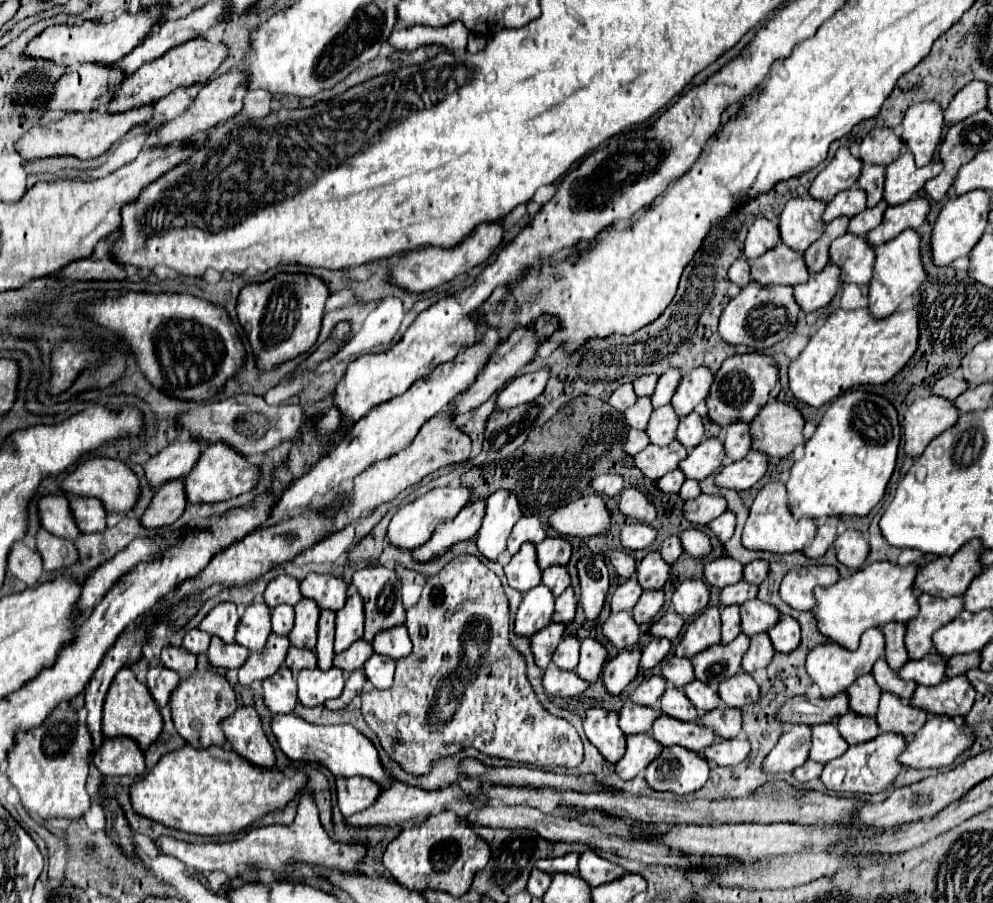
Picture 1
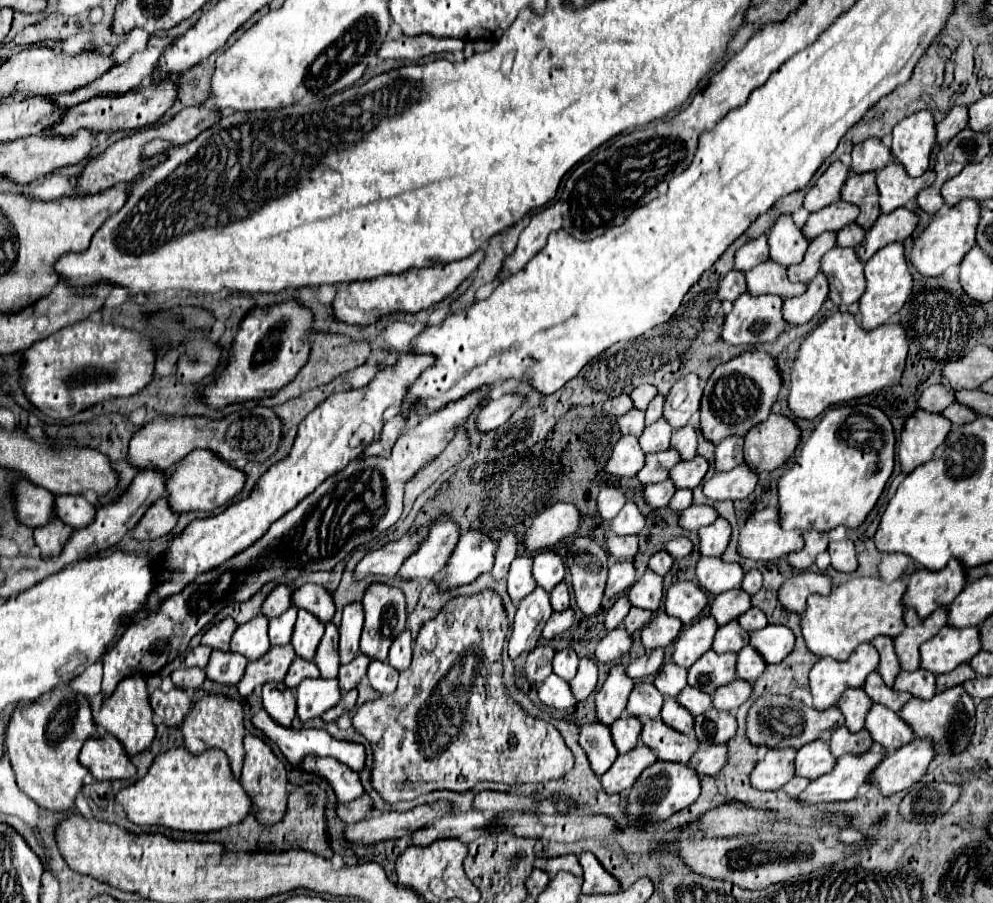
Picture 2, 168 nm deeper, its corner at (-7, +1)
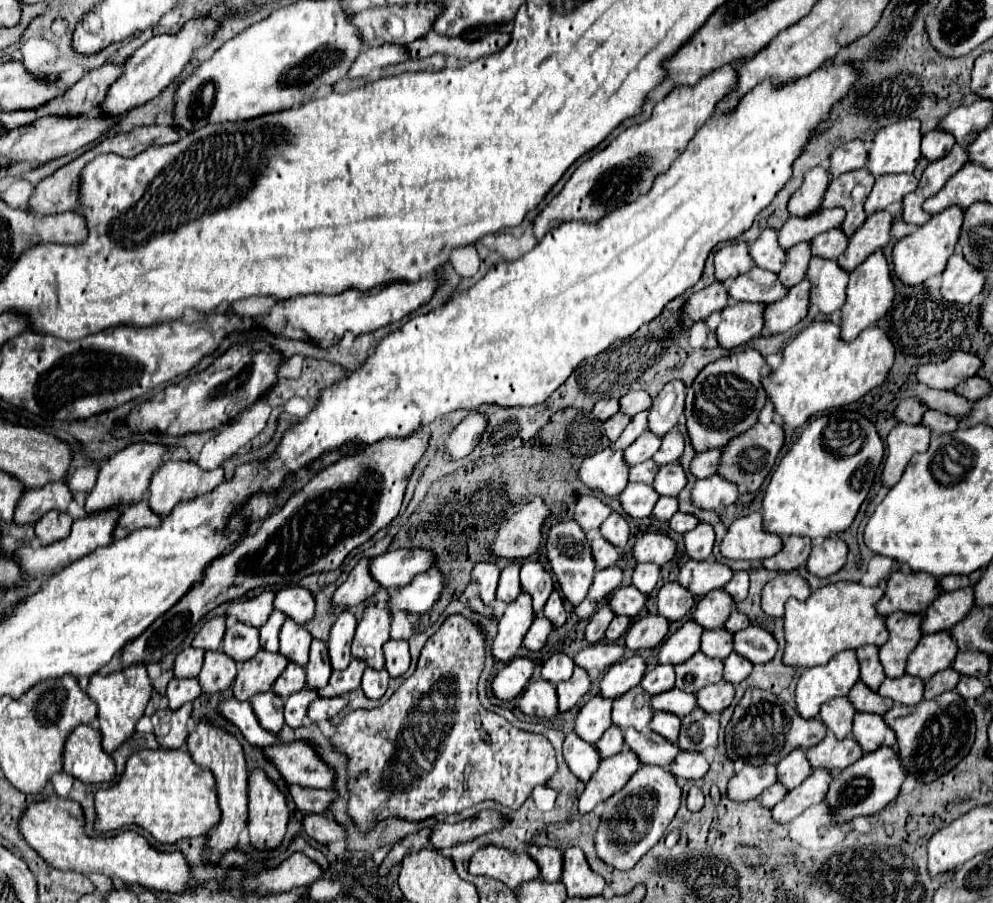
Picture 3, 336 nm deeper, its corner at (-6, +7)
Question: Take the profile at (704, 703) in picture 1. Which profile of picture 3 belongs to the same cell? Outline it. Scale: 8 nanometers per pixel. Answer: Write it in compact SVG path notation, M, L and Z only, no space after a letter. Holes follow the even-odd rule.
M675 687L673 691L665 691L665 693L651 697L651 707L683 717L691 713L697 707L697 703L695 703L695 695L687 695Z

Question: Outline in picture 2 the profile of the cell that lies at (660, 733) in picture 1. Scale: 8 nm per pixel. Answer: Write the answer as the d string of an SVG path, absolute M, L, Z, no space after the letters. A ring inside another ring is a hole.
M642 721L640 741L654 751L658 761L672 763L688 763L688 757L698 749L698 741L692 735L676 733L662 721Z

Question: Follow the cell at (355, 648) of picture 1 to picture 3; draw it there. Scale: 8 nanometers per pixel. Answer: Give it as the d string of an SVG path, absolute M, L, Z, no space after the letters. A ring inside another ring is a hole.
M351 659L349 667L343 671L333 671L329 683L325 689L319 689L321 697L337 697L337 695L347 695L353 689L357 689L361 685L361 675L365 671L367 663L363 663L361 659Z

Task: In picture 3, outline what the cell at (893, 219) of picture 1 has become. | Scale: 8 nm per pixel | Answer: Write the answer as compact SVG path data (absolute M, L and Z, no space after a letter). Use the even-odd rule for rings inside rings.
M879 211L869 215L863 227L851 237L847 251L837 259L839 265L847 271L853 271L873 251L883 249L891 241L891 225L893 225L893 215L889 211Z

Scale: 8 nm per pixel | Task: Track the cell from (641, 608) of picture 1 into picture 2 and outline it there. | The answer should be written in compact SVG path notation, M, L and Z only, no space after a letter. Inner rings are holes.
M630 609L630 613L624 617L624 629L628 633L634 633L634 631L642 629L650 619L652 619L652 611L646 611L646 609Z

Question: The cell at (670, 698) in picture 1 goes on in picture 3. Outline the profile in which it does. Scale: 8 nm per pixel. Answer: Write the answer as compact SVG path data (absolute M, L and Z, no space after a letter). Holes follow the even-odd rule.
M657 711L651 719L651 731L663 735L665 739L669 739L671 743L675 743L675 739L679 739L679 727L681 727L681 719L675 715L667 715L663 711Z

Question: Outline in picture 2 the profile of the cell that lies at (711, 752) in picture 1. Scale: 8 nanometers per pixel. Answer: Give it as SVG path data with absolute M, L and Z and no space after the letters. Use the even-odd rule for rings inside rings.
M712 745L708 749L698 749L688 765L702 775L716 775L726 765L726 745Z

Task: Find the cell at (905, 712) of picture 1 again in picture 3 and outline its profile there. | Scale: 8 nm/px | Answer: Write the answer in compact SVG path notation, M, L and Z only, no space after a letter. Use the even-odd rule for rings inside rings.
M857 713L853 721L853 737L865 751L875 751L883 745L895 747L895 731L883 723L883 715Z

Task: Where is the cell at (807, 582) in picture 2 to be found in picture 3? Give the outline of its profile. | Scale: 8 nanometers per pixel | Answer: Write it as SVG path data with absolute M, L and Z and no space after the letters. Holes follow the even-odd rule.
M783 573L775 579L771 579L765 587L763 587L763 595L761 595L761 605L763 611L771 617L783 617L785 611L785 601L789 597L797 597L799 601L805 601L811 595L811 587L809 583L799 577L799 575L791 575L791 573Z

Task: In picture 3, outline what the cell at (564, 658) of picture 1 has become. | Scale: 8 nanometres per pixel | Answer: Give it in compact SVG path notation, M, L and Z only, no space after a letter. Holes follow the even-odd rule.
M555 653L553 657L549 657L545 661L541 675L543 675L543 679L547 679L551 683L559 683L559 681L565 681L573 675L573 667L575 667L575 663L569 655Z

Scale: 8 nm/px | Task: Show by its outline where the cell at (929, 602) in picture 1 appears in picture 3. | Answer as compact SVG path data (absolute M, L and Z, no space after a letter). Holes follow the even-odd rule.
M901 611L887 615L889 641L879 651L879 659L887 677L901 677L905 673L903 667L907 655L911 655L913 647L923 637L921 621L923 615L903 615Z

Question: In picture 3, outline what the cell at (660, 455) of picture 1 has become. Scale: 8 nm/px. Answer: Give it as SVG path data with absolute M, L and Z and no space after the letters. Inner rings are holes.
M653 459L643 461L643 463L635 465L635 467L631 467L631 471L629 471L629 481L643 481L643 483L651 485L653 479L655 479L655 463L653 463Z

